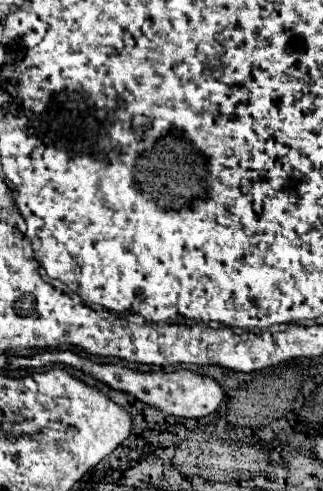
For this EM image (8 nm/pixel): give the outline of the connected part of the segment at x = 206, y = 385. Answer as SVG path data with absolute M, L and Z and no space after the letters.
M50 350L50 352L42 352L42 354L34 354L34 356L8 356L8 366L14 370L16 368L40 368L40 366L48 366L54 362L74 366L74 368L106 382L110 388L124 390L124 392L132 394L134 398L142 400L144 404L150 404L150 406L154 406L166 414L172 414L172 416L200 418L200 416L212 414L224 400L224 390L214 378L210 378L206 374L196 374L192 370L142 372L142 370L132 370L128 366L122 366L122 364L102 364L102 362L96 362L88 356L80 356L74 350Z

